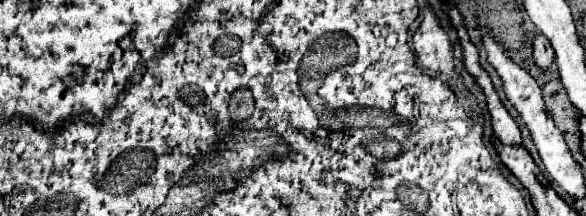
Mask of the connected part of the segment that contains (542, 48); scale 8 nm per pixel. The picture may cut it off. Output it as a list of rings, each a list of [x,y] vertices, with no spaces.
[[[537,35],[533,39],[533,59],[539,69],[547,69],[555,59],[555,53],[553,53],[553,47],[549,45],[549,39],[545,39],[543,35]]]

